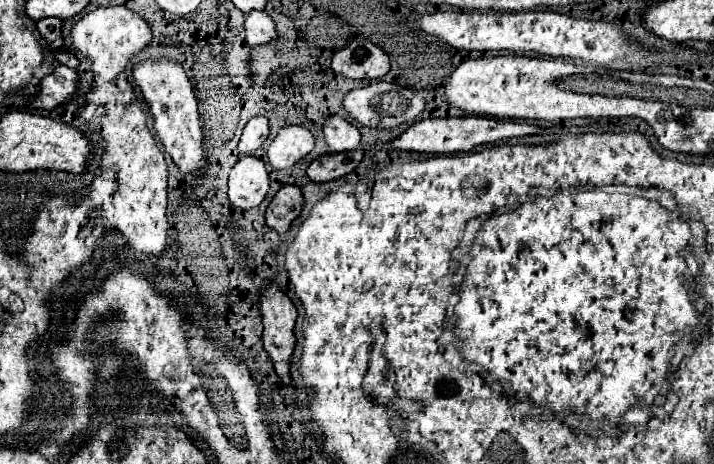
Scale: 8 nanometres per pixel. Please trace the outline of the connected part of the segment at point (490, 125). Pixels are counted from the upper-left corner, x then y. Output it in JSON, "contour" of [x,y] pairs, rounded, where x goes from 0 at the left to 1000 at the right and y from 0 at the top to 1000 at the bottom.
{"contour":[[[622,252],[622,256],[594,256],[577,269],[569,287],[563,287],[549,317],[566,325],[588,325],[588,330],[644,330],[661,325],[669,313],[700,304],[700,300],[720,300],[737,291],[759,287],[756,274],[739,265],[720,265],[709,256],[681,256],[681,252]]]}

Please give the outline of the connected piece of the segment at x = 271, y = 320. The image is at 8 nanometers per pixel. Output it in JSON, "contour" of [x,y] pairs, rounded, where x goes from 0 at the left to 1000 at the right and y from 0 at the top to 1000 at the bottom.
{"contour":[[[378,614],[367,627],[364,679],[370,696],[370,752],[378,761],[389,813],[401,830],[409,830],[406,769],[415,744],[412,726],[412,700],[417,683],[415,662],[406,649],[406,640],[389,627],[387,614]]]}

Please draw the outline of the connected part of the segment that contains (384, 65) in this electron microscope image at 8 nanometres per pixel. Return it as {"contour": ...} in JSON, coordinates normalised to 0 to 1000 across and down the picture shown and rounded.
{"contour":[[[496,84],[465,127],[465,153],[490,170],[532,170],[546,153],[543,119],[515,84]]]}

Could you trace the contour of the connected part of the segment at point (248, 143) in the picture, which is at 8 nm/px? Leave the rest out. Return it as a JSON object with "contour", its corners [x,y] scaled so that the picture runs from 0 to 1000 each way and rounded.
{"contour":[[[353,252],[342,282],[339,282],[339,295],[336,295],[336,313],[333,313],[333,325],[339,334],[353,334],[378,291],[378,278],[375,278],[375,256],[373,252]]]}

